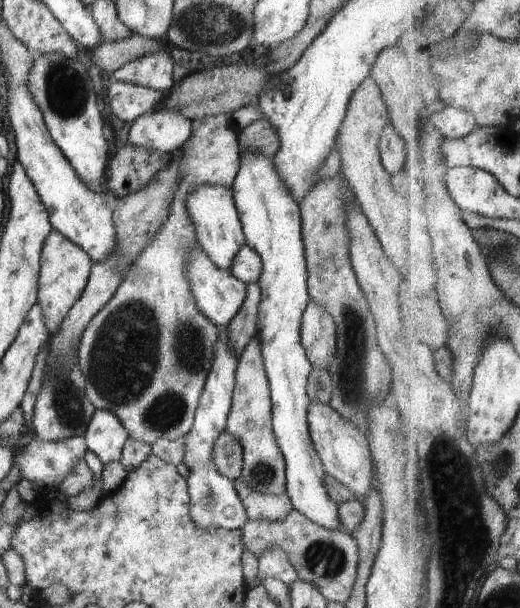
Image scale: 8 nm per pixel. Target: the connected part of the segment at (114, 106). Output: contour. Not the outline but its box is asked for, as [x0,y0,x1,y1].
[106,82,162,124]

